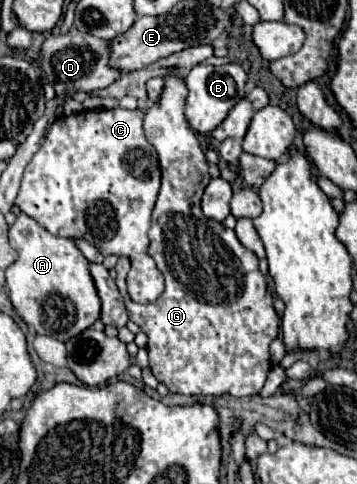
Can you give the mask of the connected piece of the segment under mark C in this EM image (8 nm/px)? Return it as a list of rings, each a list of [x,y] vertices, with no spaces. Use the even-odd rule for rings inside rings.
[[[84,110],[72,116],[60,116],[50,126],[42,148],[34,154],[32,162],[24,170],[16,206],[34,218],[42,228],[62,238],[84,238],[94,244],[104,256],[128,256],[131,267],[127,274],[127,290],[130,298],[140,304],[154,302],[164,286],[162,274],[154,266],[148,254],[148,230],[154,202],[160,192],[160,162],[154,146],[146,140],[142,110]]]

